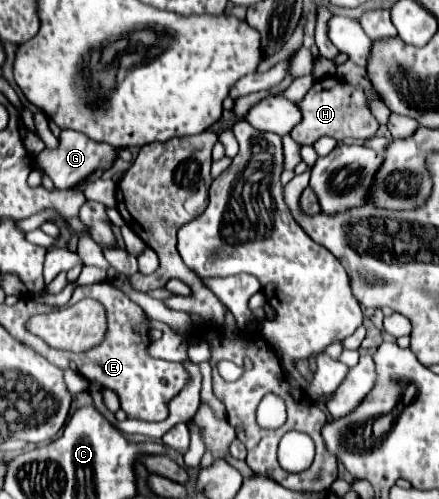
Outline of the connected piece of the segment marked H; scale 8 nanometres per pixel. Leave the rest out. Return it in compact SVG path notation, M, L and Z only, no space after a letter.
M327 77L315 81L313 87L307 91L307 95L299 101L299 111L303 119L291 131L291 137L303 145L313 145L319 137L325 135L335 137L337 141L343 141L345 137L365 141L373 137L379 129L379 123L375 121L375 117L367 107L367 95L339 77Z

